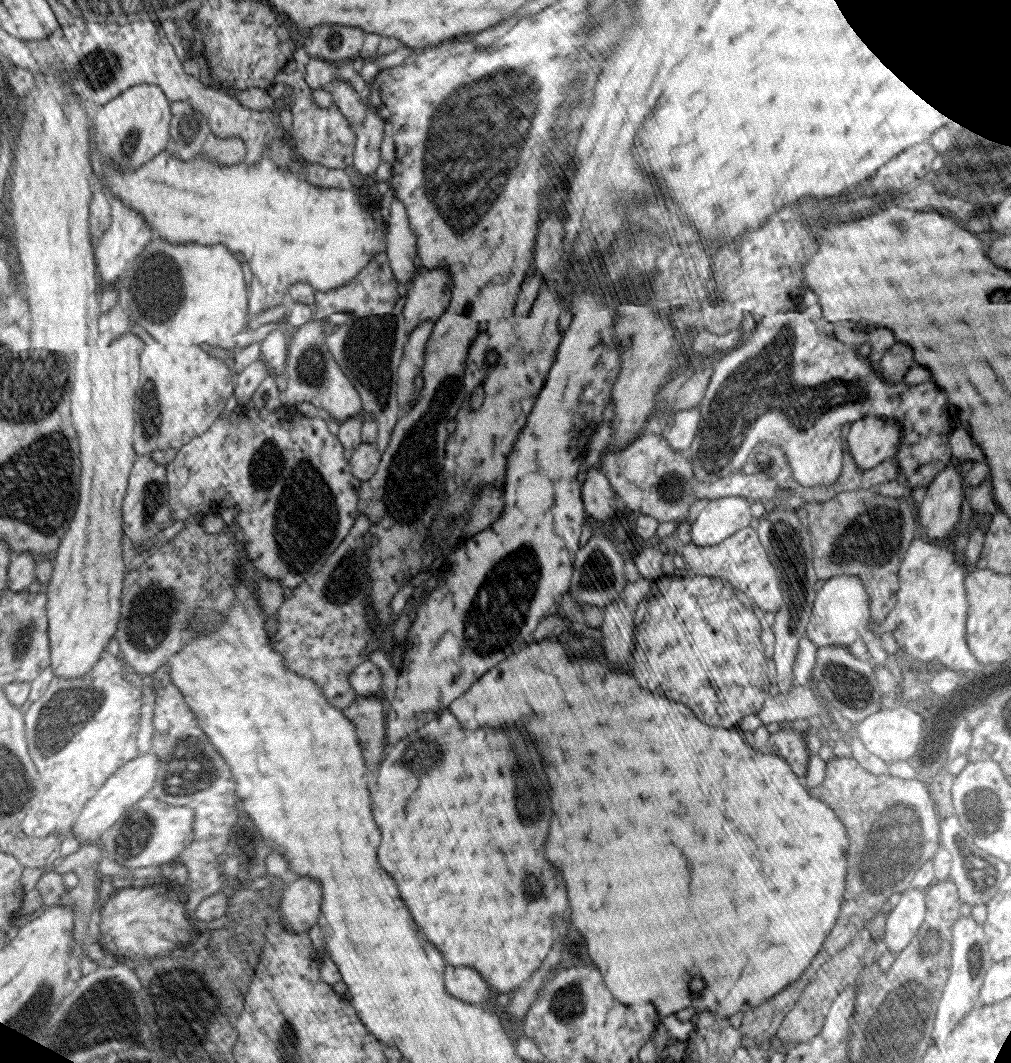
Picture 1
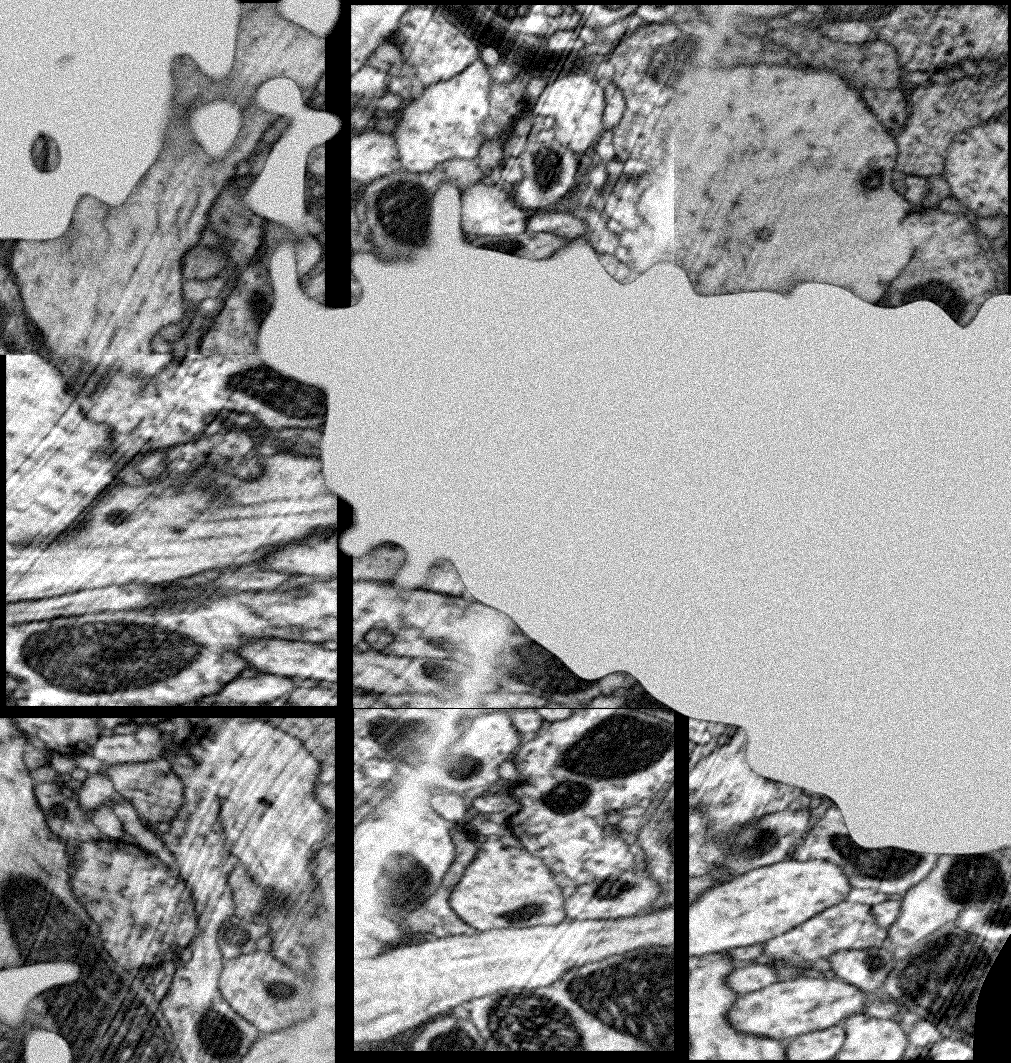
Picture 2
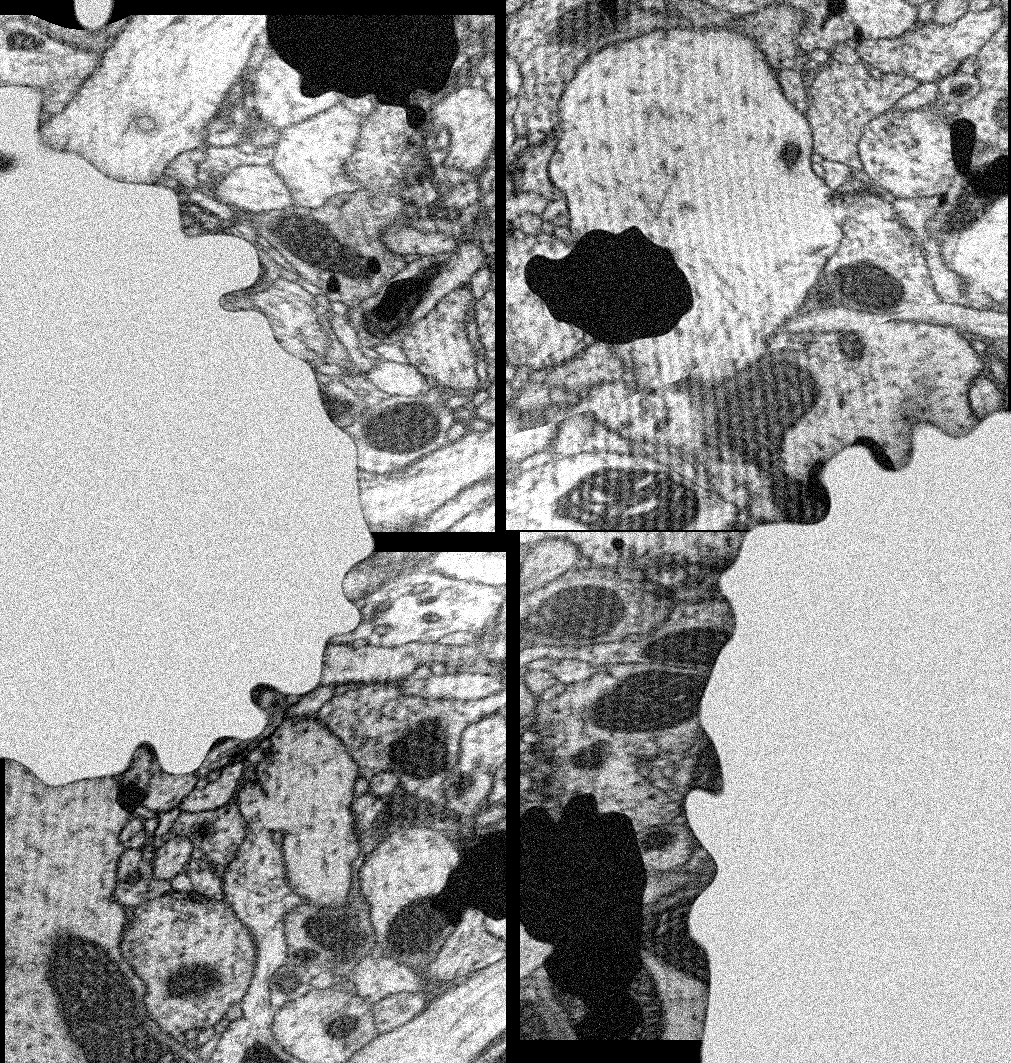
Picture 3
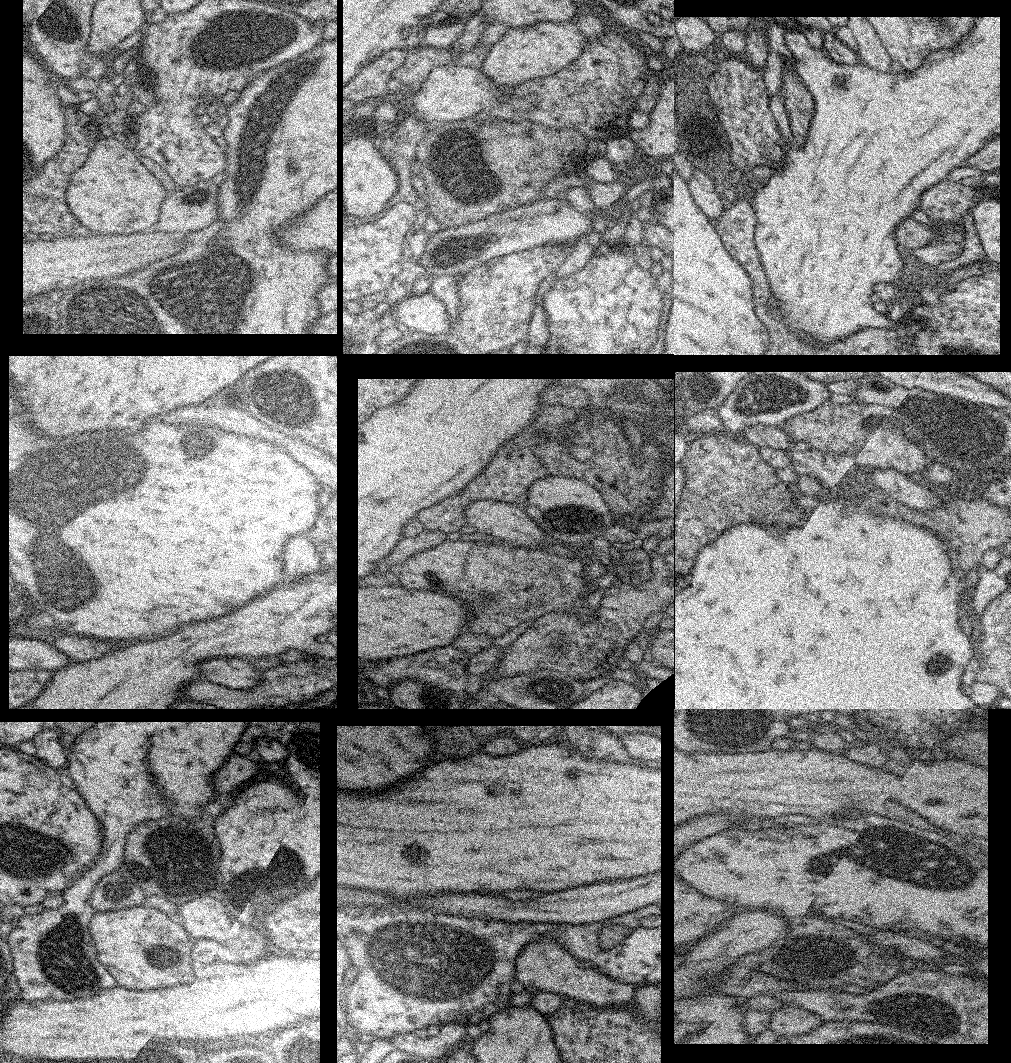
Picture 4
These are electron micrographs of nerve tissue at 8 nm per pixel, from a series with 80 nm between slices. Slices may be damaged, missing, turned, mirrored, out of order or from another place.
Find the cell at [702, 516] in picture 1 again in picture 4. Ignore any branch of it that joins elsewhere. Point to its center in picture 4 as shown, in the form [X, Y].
[420, 313]

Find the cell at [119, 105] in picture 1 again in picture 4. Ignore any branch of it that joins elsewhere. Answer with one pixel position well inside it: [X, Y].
[144, 949]

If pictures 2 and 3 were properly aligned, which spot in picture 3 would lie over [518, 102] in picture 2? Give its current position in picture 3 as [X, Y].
[398, 133]

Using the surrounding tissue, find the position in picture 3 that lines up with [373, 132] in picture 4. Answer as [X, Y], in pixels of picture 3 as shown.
[203, 218]

